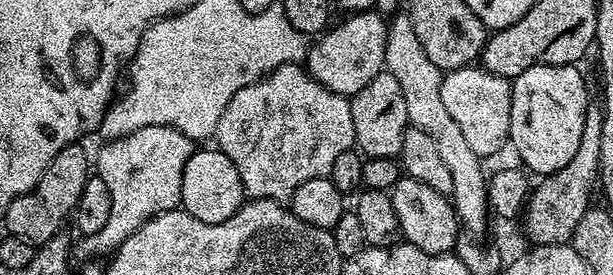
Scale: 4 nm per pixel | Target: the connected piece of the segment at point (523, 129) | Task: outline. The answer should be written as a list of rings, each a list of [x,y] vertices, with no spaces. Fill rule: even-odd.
[[[578,65],[573,66],[534,66],[511,82],[511,137],[510,145],[515,145],[519,158],[524,162],[532,175],[546,176],[565,168],[569,160],[577,152],[577,144],[581,144],[581,128],[585,128],[585,112],[589,105],[587,99],[587,82],[579,71]]]

